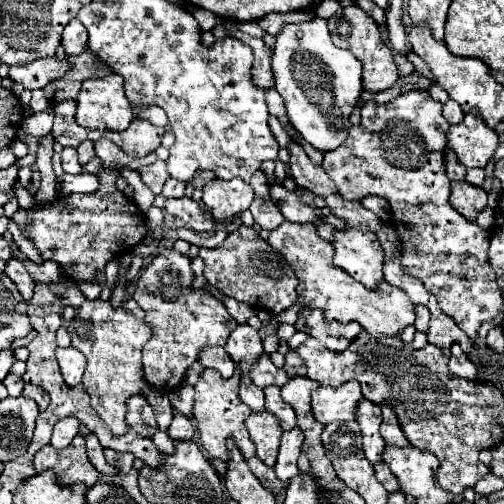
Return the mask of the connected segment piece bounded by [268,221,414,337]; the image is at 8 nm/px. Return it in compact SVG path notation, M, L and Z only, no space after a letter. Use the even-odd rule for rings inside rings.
M284 221L280 227L272 229L268 235L268 243L282 253L282 257L292 265L296 277L298 277L298 303L302 307L318 307L322 309L324 317L338 319L340 323L348 321L358 321L370 335L380 337L380 335L396 335L404 327L414 323L414 305L402 291L396 287L388 285L382 287L382 291L366 291L362 283L354 281L346 271L338 269L332 265L332 255L334 247L330 241L324 241L316 225L312 223L292 223Z

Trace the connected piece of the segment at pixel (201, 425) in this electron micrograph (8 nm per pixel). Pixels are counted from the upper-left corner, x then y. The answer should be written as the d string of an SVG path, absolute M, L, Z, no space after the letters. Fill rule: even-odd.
M204 369L198 383L194 385L196 389L196 399L194 399L194 423L200 433L202 447L212 459L222 459L224 463L230 459L230 451L226 447L226 439L234 437L236 445L244 453L244 459L250 459L256 455L254 443L250 441L250 433L246 431L244 421L252 413L238 397L238 387L240 387L240 375L232 375L230 379L222 379L218 371Z

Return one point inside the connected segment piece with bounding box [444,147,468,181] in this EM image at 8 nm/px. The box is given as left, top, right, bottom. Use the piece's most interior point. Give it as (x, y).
(456, 172)

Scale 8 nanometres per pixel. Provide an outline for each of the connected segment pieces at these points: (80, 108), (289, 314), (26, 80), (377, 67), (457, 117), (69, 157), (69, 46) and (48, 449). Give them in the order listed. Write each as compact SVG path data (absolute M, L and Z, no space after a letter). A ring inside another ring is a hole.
M116 73L102 79L86 79L82 83L82 91L76 101L76 123L86 129L108 129L108 131L124 131L132 123L132 107L128 97L124 95L124 79Z
M297 304L290 306L288 309L282 311L282 313L277 315L277 320L279 325L282 323L294 324L298 318L298 312L300 307Z
M46 57L46 59L36 59L26 65L14 65L10 67L10 79L16 83L22 83L26 89L42 89L46 87L52 79L60 77L68 69L66 59L56 59L56 57Z
M344 7L340 13L336 13L328 19L328 29L332 35L332 43L340 49L352 51L354 57L362 63L362 67L364 67L364 73L362 73L364 91L378 93L378 91L386 91L386 89L394 87L394 83L398 81L398 71L396 71L396 65L392 59L392 51L388 45L382 43L380 29L370 15L366 15L360 7Z
M446 101L446 105L444 105L444 117L446 117L446 121L450 123L450 125L456 125L456 123L460 123L462 119L464 119L464 111L460 109L460 105L456 103L456 101Z
M64 147L62 149L62 167L68 173L80 173L82 165L78 161L78 151L74 147Z
M72 19L62 31L62 47L66 55L80 55L86 49L86 45L88 45L86 27L78 19Z
M76 435L66 449L54 449L52 445L42 447L34 457L36 473L52 471L62 485L86 483L90 488L98 481L98 471L88 463L84 437ZM92 475L92 481L88 479Z

